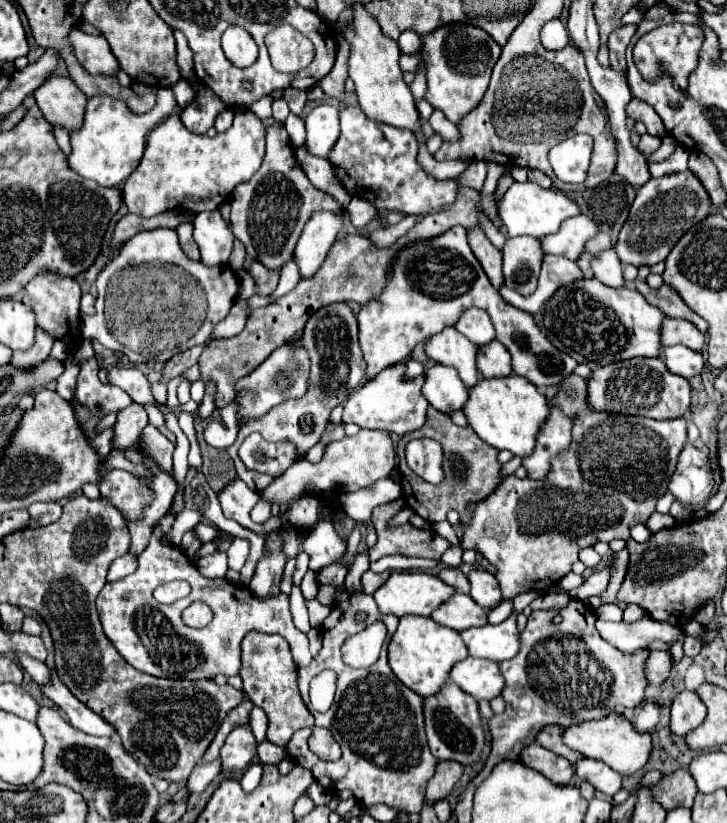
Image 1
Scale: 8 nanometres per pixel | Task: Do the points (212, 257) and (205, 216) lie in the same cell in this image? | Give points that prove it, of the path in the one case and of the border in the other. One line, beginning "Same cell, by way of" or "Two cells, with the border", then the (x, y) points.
Same cell, by way of (208, 231)

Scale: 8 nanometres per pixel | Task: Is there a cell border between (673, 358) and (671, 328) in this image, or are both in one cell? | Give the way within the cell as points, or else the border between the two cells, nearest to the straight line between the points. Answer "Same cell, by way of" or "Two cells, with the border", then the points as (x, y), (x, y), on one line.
Two cells, with the border (661, 346), (672, 346), (680, 344), (689, 347), (692, 351), (702, 352)

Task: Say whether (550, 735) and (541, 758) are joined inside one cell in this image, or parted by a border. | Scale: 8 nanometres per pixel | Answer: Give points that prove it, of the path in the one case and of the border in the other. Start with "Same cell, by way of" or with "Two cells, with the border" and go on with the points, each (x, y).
Two cells, with the border (535, 742), (549, 749), (552, 753), (557, 753), (563, 758), (568, 759), (573, 764)

